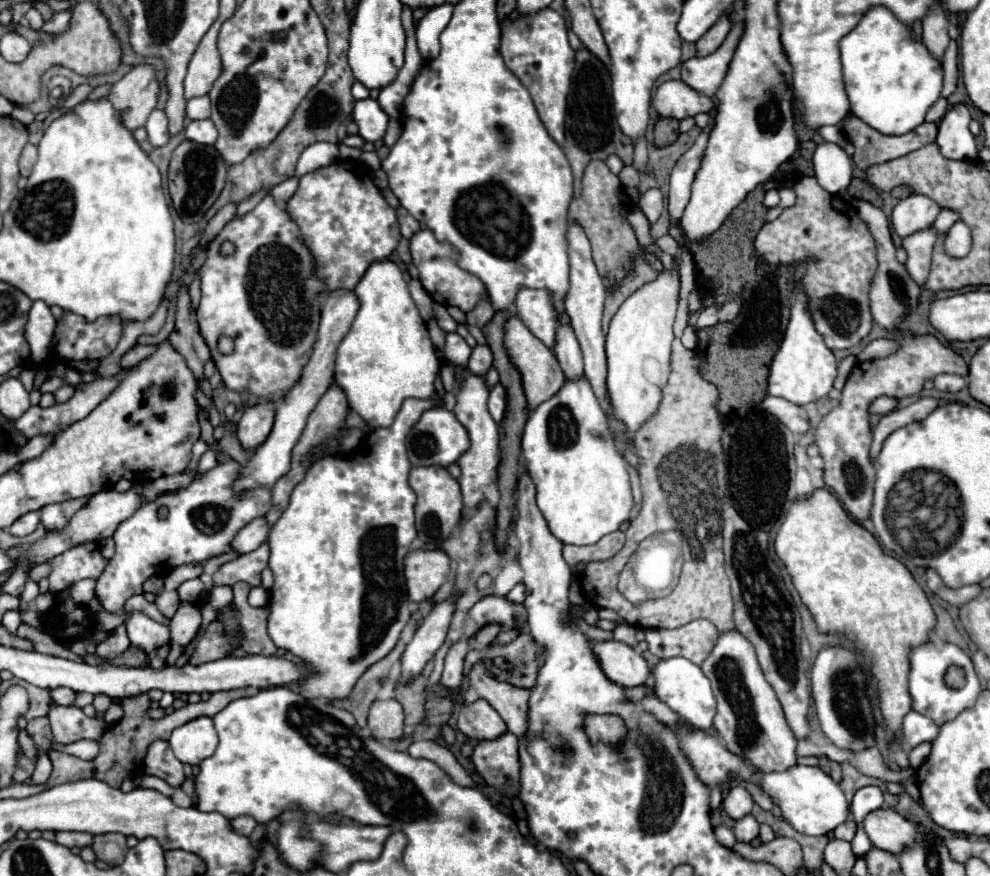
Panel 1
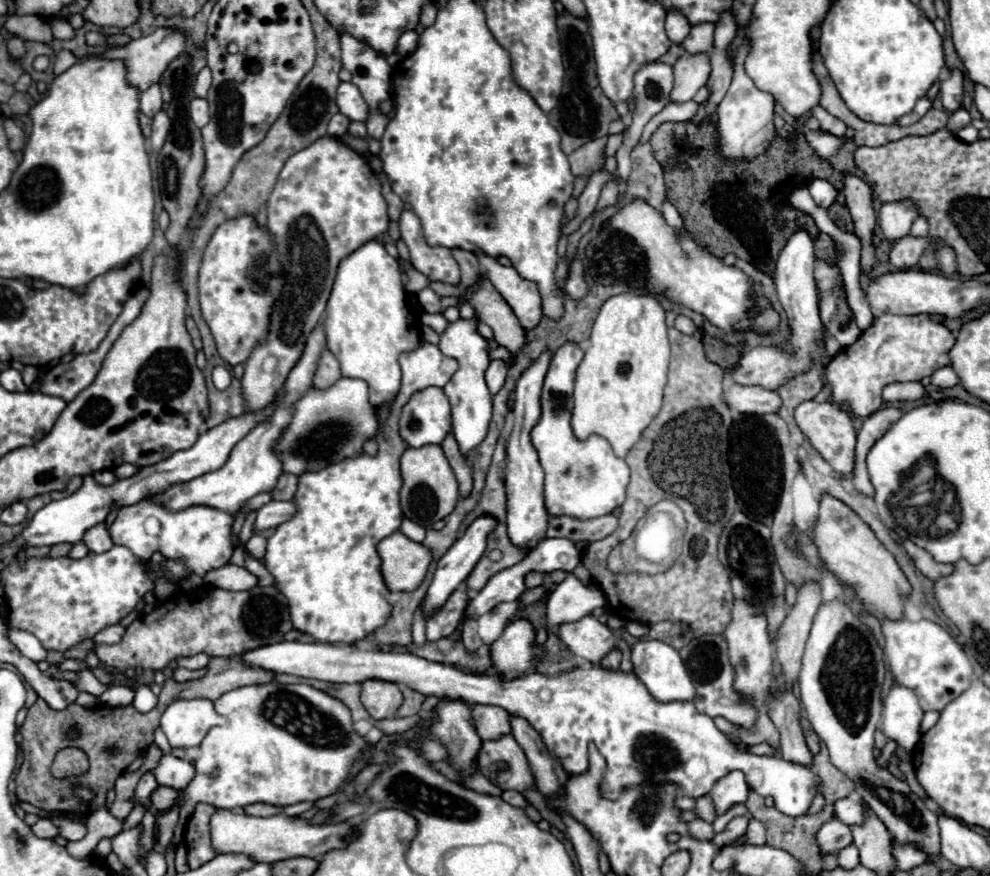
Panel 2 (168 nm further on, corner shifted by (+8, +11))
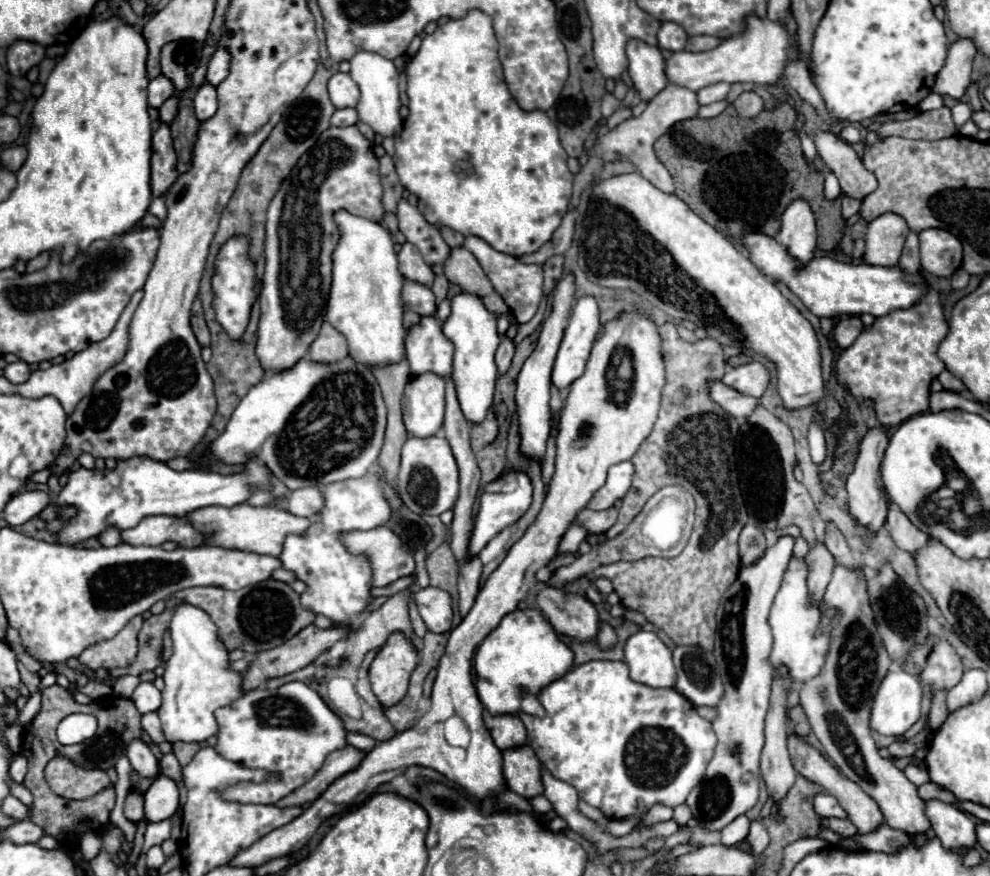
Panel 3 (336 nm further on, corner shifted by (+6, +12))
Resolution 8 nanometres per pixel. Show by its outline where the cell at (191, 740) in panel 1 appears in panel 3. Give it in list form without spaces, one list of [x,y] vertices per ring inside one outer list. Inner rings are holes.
[[[188,603],[178,605],[170,623],[170,635],[174,651],[166,661],[166,687],[162,691],[162,707],[158,709],[158,715],[166,733],[166,741],[202,743],[218,731],[214,711],[230,705],[234,699],[238,699],[238,695],[242,695],[242,675],[228,669],[228,651],[222,647],[212,619],[202,609],[190,607]]]

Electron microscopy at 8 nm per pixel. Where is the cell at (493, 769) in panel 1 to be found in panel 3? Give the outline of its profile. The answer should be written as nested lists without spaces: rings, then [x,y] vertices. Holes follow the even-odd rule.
[[[520,745],[502,753],[504,757],[504,779],[508,789],[516,791],[524,799],[542,795],[540,761],[530,745]]]

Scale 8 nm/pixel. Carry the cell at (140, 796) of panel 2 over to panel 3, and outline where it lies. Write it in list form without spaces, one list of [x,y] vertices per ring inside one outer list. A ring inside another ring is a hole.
[[[134,739],[134,741],[128,745],[126,753],[128,753],[128,759],[130,759],[134,771],[136,771],[140,777],[146,777],[146,779],[158,777],[158,773],[160,773],[158,759],[152,755],[150,747],[148,747],[144,741]]]

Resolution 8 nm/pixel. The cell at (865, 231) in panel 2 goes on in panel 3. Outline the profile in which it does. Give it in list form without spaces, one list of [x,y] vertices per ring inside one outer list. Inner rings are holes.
[[[816,133],[814,143],[818,155],[824,159],[828,169],[838,177],[844,195],[862,201],[878,187],[874,173],[864,169],[860,157],[840,137],[832,133]]]

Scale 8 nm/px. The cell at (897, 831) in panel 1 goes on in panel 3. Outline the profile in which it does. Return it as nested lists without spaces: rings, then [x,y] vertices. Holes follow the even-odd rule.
[[[818,793],[814,797],[814,809],[818,811],[818,815],[822,819],[832,819],[832,817],[838,817],[838,819],[846,819],[846,811],[840,807],[838,799],[828,795],[828,793]]]

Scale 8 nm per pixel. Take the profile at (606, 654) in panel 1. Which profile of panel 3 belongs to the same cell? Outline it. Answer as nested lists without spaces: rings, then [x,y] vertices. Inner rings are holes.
[[[544,587],[538,593],[538,607],[546,613],[556,633],[572,637],[574,641],[594,641],[600,631],[600,617],[594,605],[558,587]]]

